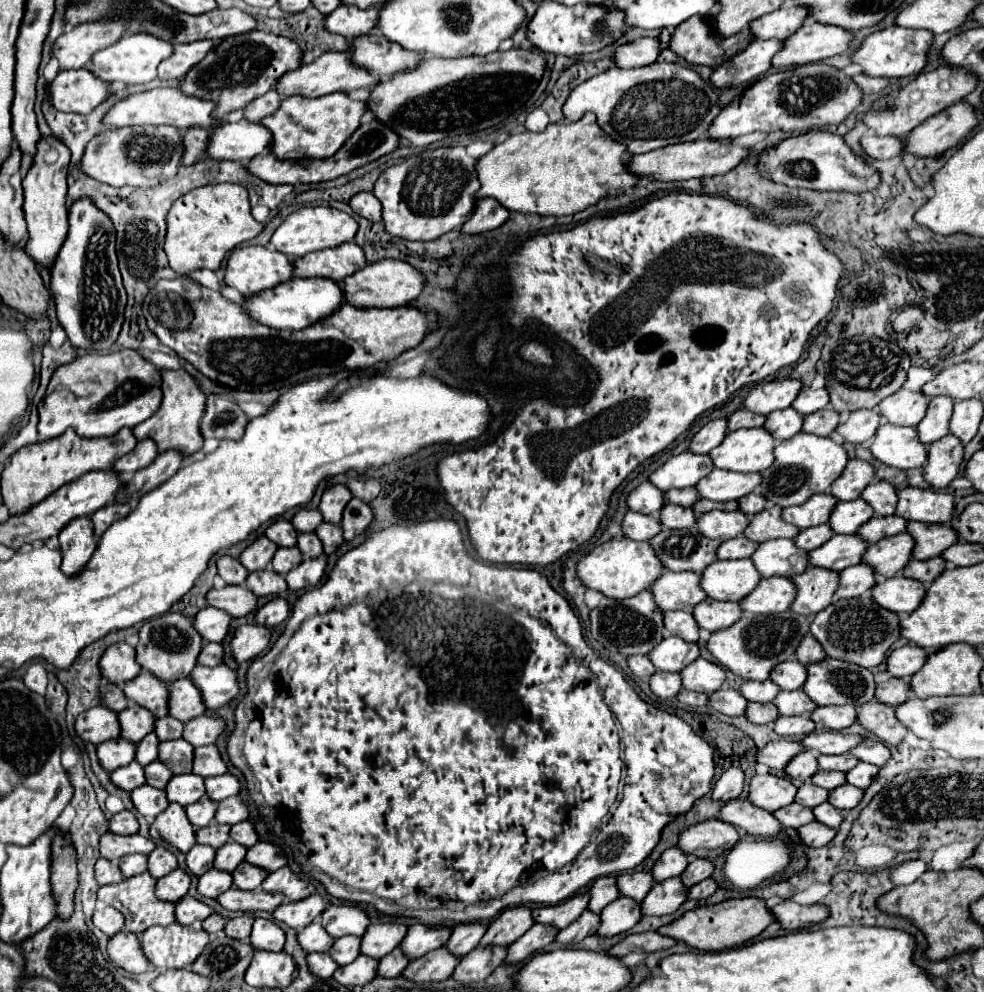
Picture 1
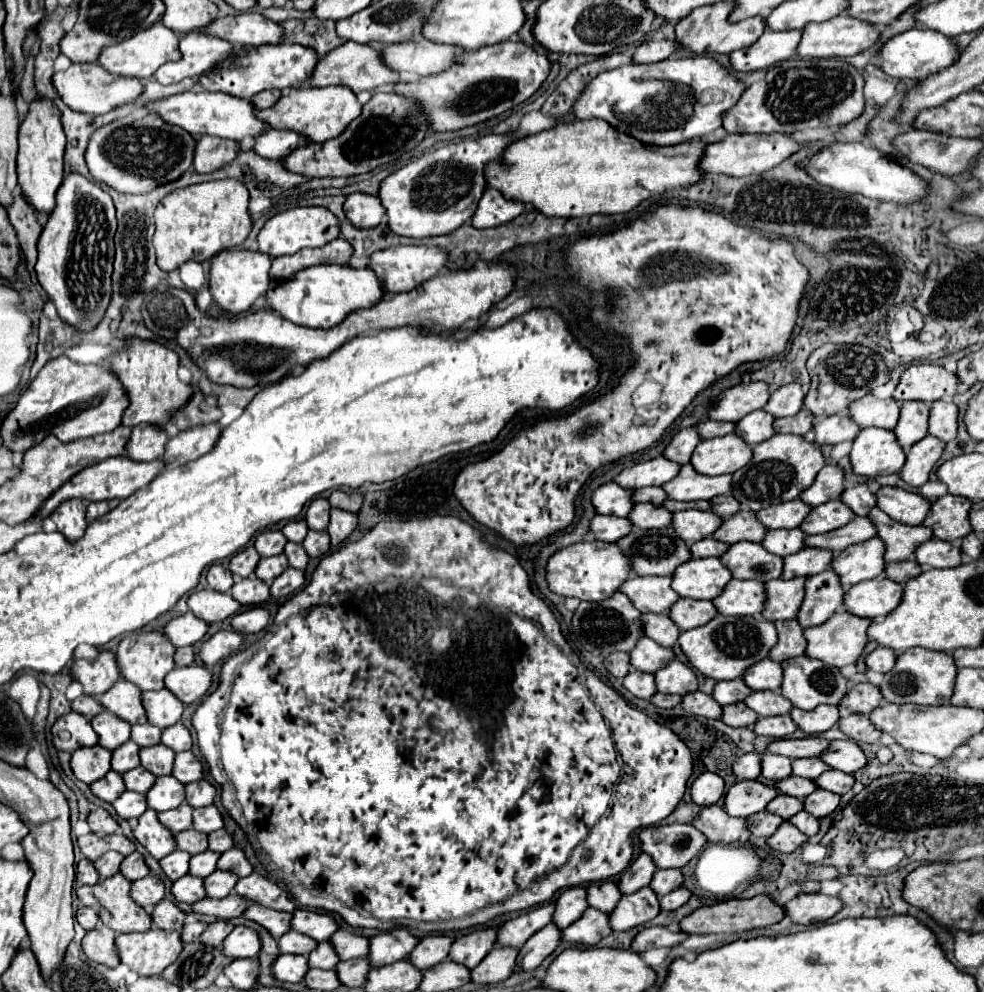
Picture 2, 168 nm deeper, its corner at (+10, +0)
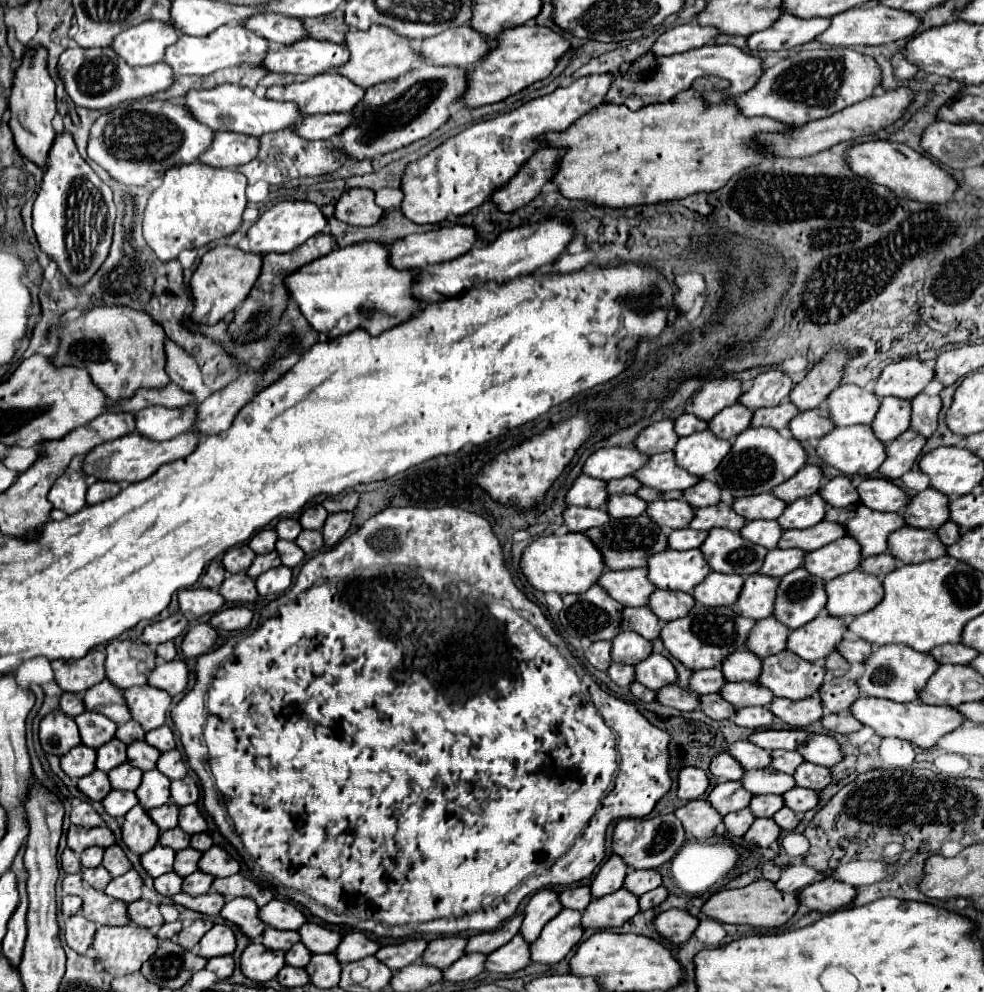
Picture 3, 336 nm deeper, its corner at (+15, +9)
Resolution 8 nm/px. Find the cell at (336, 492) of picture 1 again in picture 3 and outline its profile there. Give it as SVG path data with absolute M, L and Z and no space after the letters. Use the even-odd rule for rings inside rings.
M311 506L301 514L301 526L305 530L321 530L327 518L327 510L323 506Z

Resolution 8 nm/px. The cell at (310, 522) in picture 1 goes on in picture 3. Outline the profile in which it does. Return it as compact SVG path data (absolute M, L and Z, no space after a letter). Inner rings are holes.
M283 518L283 520L279 520L275 530L277 530L279 538L283 538L283 540L295 540L299 536L299 532L301 532L301 524L295 518Z

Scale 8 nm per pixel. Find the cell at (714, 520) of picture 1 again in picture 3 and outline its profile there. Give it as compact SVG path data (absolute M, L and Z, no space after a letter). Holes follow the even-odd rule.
M655 500L655 502L647 502L647 510L645 514L649 514L649 518L653 518L653 522L657 522L657 526L661 528L685 528L695 510L683 502L683 500Z

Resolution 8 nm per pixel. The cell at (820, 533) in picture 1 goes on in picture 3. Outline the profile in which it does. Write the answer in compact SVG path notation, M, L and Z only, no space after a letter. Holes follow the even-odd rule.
M757 520L757 522L747 522L743 526L743 530L739 530L739 534L745 540L771 550L771 548L777 548L777 542L779 542L783 530L777 524L777 520Z

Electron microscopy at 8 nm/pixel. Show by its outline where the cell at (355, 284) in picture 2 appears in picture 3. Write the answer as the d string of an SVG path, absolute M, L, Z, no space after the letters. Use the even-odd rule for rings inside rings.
M363 242L357 246L335 248L331 254L321 256L287 276L285 282L309 324L317 332L337 338L357 328L377 336L383 330L407 322L423 308L423 302L417 302L417 298L409 294L413 278L417 278L417 270L397 270L389 266L387 246Z

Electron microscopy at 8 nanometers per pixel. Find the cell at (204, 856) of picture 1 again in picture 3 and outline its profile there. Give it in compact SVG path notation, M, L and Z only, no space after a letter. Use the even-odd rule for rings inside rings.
M159 844L153 846L149 852L145 852L141 856L141 866L145 868L145 872L151 878L159 878L161 874L167 874L173 870L173 860L175 860L175 852L169 848L161 848Z

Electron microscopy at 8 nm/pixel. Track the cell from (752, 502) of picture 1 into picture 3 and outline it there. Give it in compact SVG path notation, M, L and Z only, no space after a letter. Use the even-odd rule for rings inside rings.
M701 478L697 482L697 486L691 486L689 490L685 490L683 496L697 510L697 508L705 508L705 506L717 504L721 500L721 488L715 482L707 480L707 478Z

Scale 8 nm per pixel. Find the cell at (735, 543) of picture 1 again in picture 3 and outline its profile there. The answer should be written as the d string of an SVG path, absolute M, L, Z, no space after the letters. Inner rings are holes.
M679 528L673 530L669 534L669 546L673 550L691 550L691 548L699 548L705 540L705 532L699 530L691 530L691 528Z

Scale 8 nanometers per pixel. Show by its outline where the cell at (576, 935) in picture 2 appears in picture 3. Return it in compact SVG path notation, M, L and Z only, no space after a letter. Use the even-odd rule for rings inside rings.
M561 910L553 920L549 920L549 924L541 930L541 936L529 946L531 962L561 962L569 954L569 950L581 940L581 936L581 912Z

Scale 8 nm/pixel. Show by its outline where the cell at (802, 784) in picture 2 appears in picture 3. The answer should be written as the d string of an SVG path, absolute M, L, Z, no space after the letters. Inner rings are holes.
M765 768L765 770L745 772L741 776L741 784L753 796L759 796L759 794L785 794L795 786L795 780L789 774L781 774L771 768Z

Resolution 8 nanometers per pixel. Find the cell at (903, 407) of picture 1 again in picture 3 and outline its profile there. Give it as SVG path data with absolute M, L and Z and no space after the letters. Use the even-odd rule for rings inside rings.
M855 384L837 386L827 398L829 420L835 428L869 424L879 408L879 398Z

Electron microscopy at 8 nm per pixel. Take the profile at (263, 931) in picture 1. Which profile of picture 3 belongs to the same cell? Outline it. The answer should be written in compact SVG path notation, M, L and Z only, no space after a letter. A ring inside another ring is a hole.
M213 926L199 942L197 954L203 958L213 958L213 956L225 956L233 954L235 950L235 936L229 926Z

